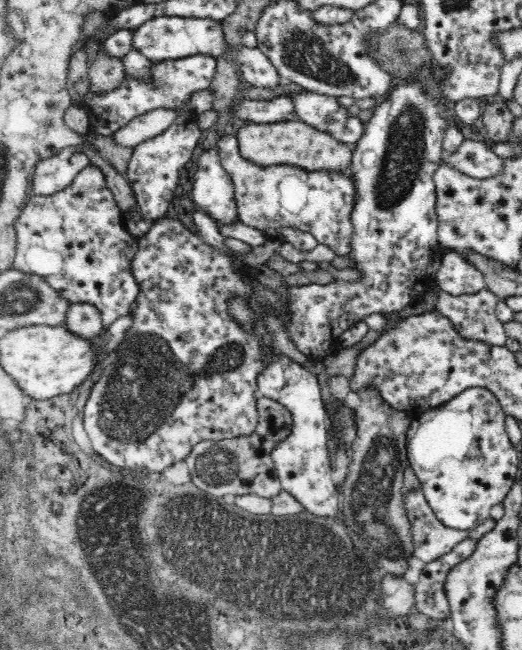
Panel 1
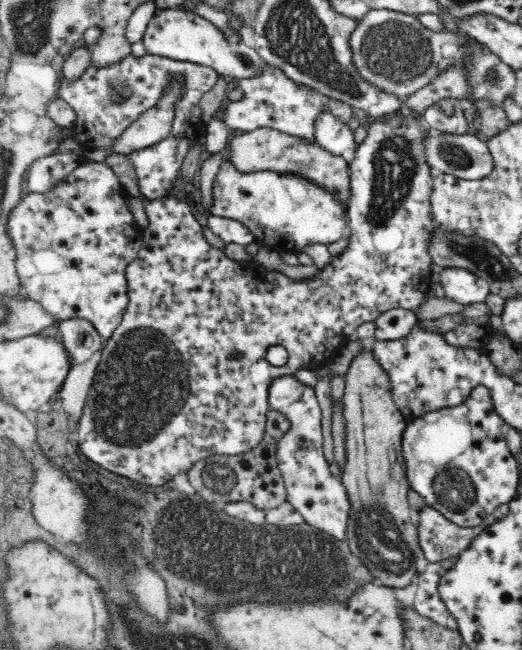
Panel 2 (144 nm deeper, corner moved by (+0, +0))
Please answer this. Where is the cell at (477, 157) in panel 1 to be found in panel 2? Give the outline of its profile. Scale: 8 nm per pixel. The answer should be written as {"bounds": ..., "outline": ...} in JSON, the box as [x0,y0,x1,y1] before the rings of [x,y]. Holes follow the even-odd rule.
{"bounds":[424,128,494,180],"outline":[[[428,128],[424,132],[424,162],[434,174],[454,174],[462,180],[482,180],[494,168],[488,144],[478,138],[476,130],[468,134],[450,134]]]}

